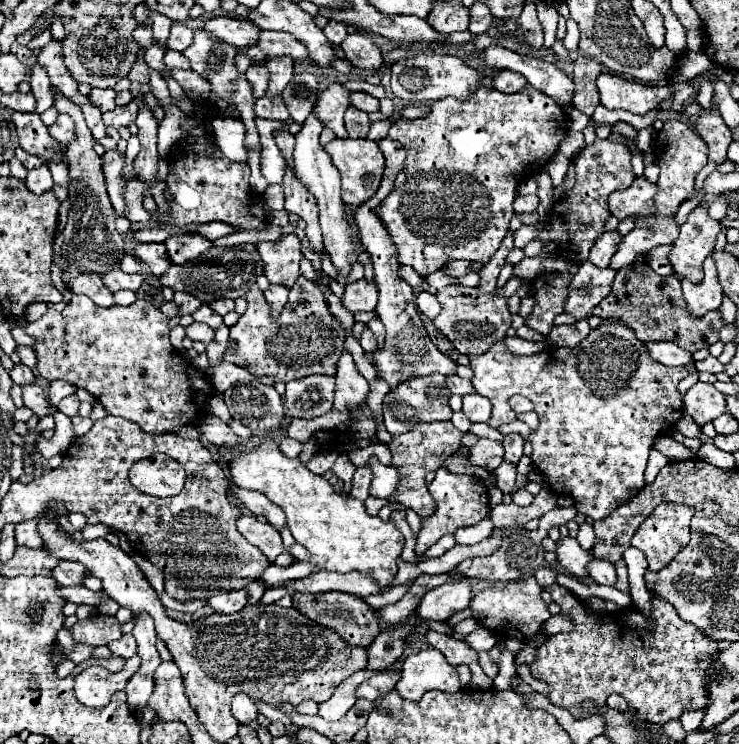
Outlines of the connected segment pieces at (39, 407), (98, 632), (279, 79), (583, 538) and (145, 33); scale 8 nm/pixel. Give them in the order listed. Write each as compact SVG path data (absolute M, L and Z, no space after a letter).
M32 383L32 385L26 385L22 387L24 391L24 405L34 411L38 417L44 417L44 415L54 415L58 409L48 401L48 397L44 395L44 389L38 385L38 383Z
M94 613L88 619L76 621L76 625L70 629L72 639L76 643L84 643L84 645L106 645L114 639L122 637L122 629L116 617L110 615L102 615L102 613Z
M274 57L266 61L266 67L270 69L270 85L268 85L268 97L274 97L282 93L282 89L288 85L288 81L294 75L294 59L292 57Z
M582 523L582 525L580 525L580 533L578 533L576 539L578 539L578 543L580 543L582 549L590 551L592 545L594 545L594 529L592 529L592 525Z
M140 25L140 27L134 31L134 39L138 41L140 51L146 51L146 49L152 45L152 29Z

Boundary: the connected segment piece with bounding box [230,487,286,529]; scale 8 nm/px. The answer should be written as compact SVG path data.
M232 487L232 497L238 499L240 505L244 505L250 513L254 515L264 515L268 519L268 523L276 529L286 525L286 517L282 513L282 509L278 509L278 505L274 505L272 501L268 501L262 493L258 491L248 491L248 489L240 489L240 487Z

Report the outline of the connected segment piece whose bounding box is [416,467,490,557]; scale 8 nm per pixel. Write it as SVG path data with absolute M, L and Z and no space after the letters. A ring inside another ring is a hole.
M440 467L436 471L434 481L428 485L428 491L434 497L434 501L436 501L438 507L436 507L434 515L422 519L422 529L420 529L420 535L418 535L418 541L416 541L416 555L418 557L422 557L440 537L452 535L460 527L476 525L490 511L488 489L486 489L484 481L480 481L476 477L470 477L470 475L454 475L454 473L446 471L444 467Z

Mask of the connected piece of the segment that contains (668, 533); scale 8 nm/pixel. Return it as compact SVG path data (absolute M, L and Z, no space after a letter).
M660 503L648 519L638 527L636 535L632 537L632 547L640 549L646 553L650 571L660 571L662 565L666 567L674 555L688 545L690 541L690 519L694 517L694 509L688 505L678 505L678 503Z

